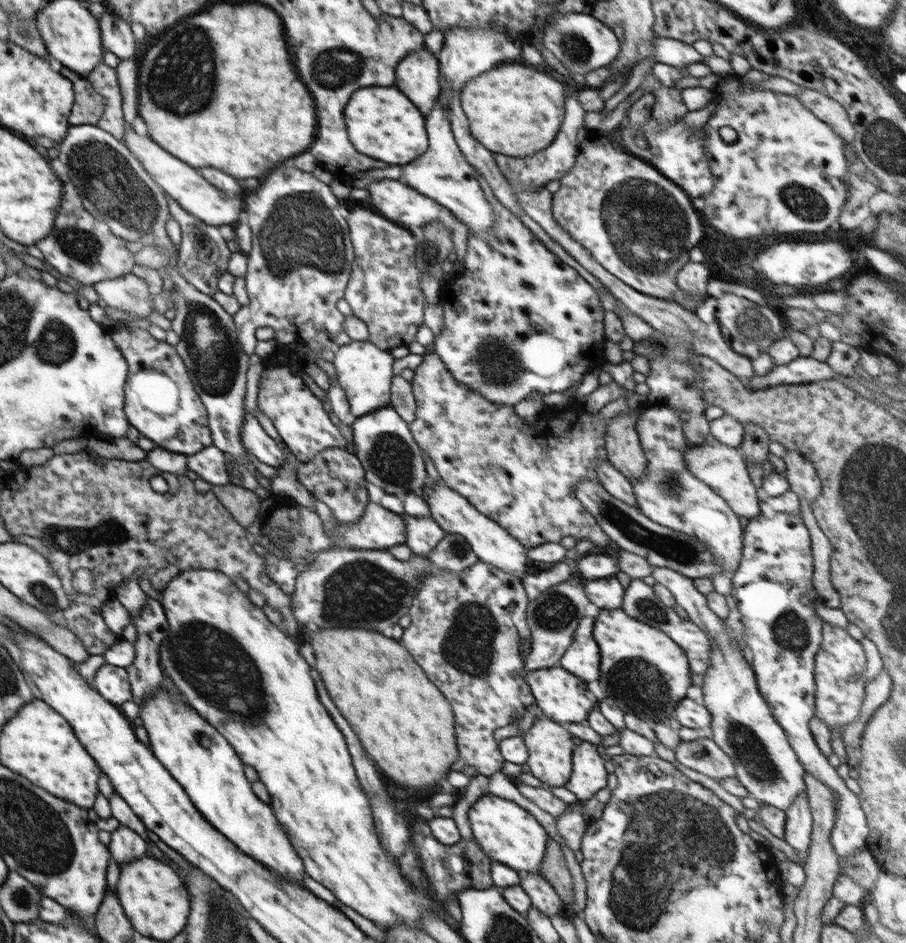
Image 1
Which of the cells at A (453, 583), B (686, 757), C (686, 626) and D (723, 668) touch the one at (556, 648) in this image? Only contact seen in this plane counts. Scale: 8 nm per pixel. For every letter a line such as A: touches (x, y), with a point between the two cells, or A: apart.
A: touches (529, 640)
B: apart
C: apart
D: apart

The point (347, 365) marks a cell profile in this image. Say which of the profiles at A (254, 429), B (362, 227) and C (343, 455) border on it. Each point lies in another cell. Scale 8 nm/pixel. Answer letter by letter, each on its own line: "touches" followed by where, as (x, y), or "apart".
A: apart
B: touches (377, 346)
C: apart

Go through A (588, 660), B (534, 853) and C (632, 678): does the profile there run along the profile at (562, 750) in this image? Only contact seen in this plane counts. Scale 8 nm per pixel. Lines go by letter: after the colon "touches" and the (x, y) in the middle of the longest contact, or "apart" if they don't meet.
A: apart
B: apart
C: apart

